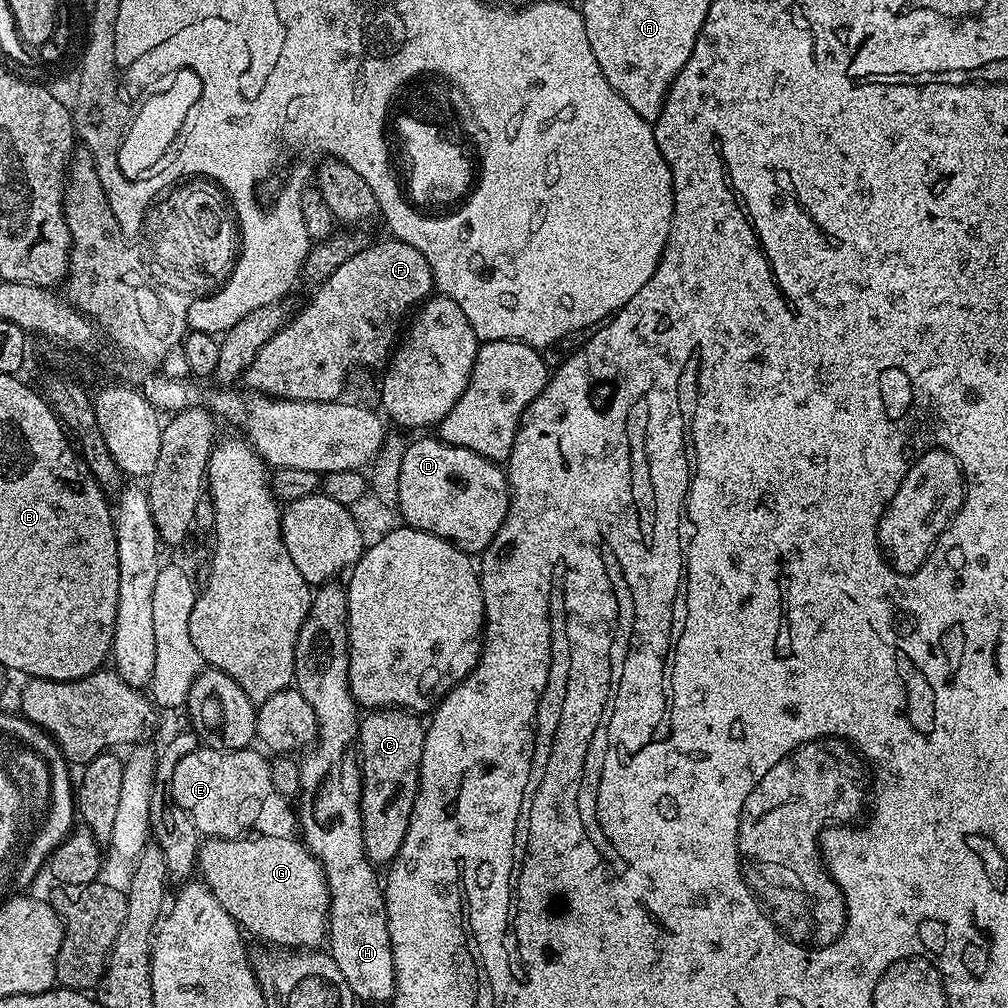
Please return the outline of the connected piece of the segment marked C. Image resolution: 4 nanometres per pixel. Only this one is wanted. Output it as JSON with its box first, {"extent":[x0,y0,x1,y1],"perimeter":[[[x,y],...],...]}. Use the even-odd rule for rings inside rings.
{"extent":[360,708,425,865],"perimeter":[[[378,708],[360,720],[360,816],[363,818],[364,849],[375,865],[391,863],[406,838],[410,814],[420,785],[425,721],[402,708]]]}

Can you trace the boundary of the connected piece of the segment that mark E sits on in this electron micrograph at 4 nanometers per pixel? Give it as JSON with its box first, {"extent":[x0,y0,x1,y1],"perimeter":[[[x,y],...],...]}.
{"extent":[170,746,298,838],"perimeter":[[[201,746],[186,754],[178,766],[174,766],[174,774],[170,785],[171,799],[194,822],[197,833],[204,838],[240,838],[247,828],[256,824],[256,832],[270,838],[286,838],[292,836],[298,828],[298,816],[290,805],[289,797],[283,796],[272,781],[272,766],[269,757],[263,751],[255,752],[255,747],[239,748],[227,752],[221,748]]]}

